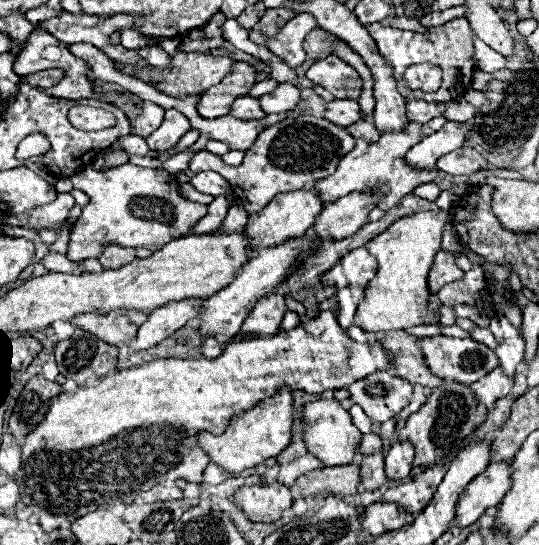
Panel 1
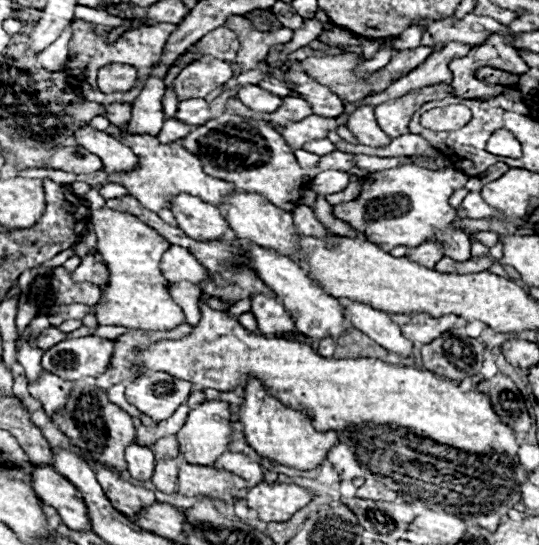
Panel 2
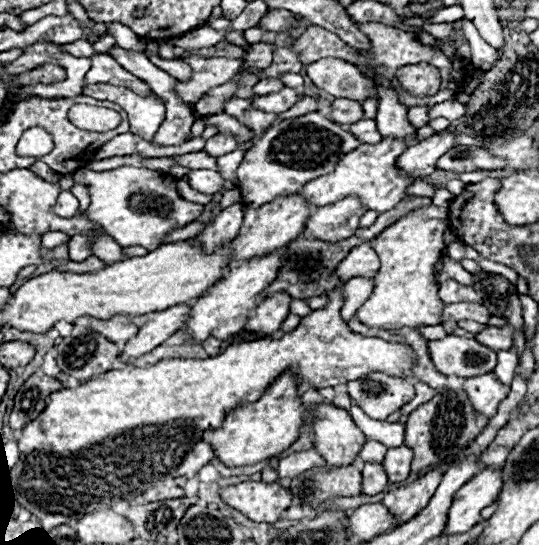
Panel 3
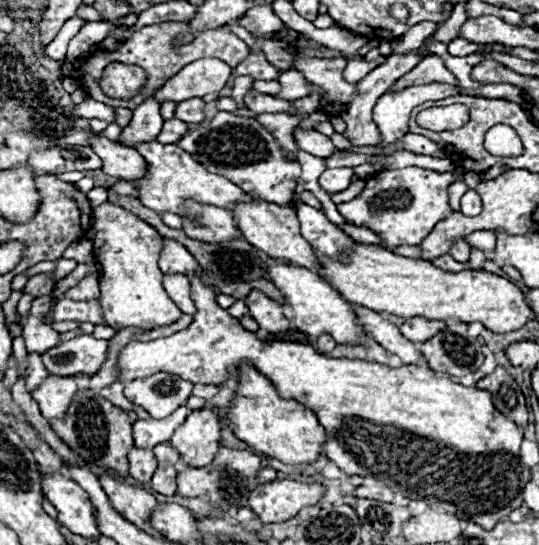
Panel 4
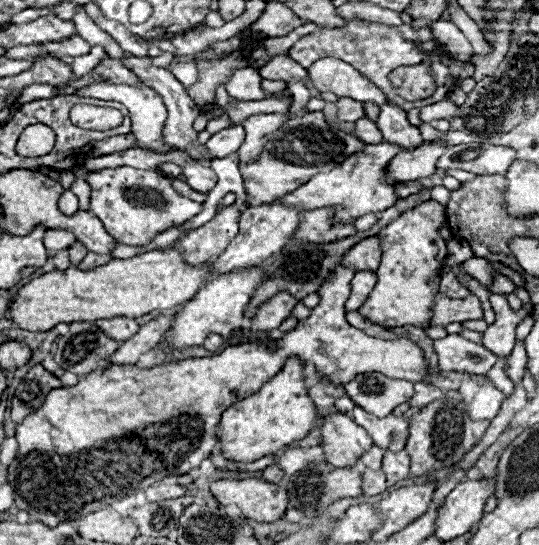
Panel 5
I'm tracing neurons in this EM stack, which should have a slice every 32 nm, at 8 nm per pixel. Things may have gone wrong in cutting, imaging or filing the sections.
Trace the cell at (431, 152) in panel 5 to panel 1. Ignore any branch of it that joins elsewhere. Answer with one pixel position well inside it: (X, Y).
(423, 156)

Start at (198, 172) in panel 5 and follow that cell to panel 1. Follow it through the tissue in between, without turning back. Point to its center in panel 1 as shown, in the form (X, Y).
(209, 183)

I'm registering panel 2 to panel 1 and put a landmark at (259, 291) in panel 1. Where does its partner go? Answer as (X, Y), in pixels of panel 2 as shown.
(279, 291)

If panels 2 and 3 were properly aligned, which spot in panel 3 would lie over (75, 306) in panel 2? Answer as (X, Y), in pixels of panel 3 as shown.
(463, 306)

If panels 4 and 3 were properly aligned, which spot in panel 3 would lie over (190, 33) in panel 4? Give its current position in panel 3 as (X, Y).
(348, 33)

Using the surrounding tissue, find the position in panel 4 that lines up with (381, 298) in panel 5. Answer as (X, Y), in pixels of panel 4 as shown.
(157, 298)

